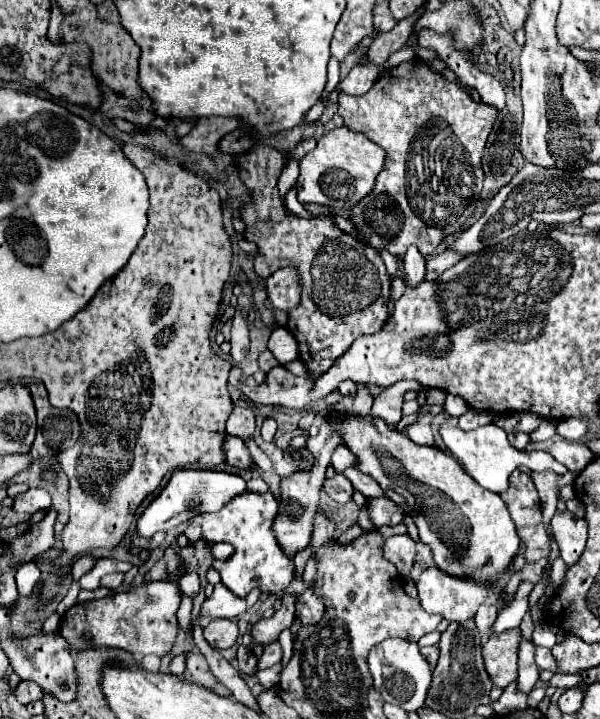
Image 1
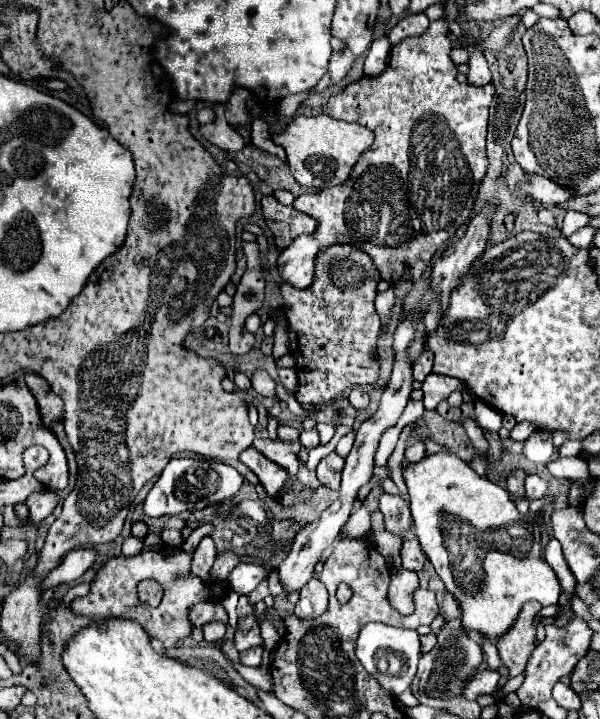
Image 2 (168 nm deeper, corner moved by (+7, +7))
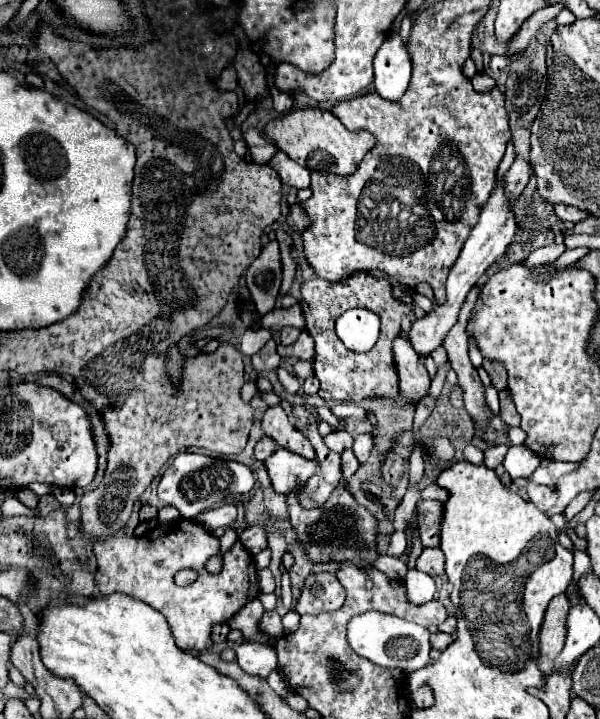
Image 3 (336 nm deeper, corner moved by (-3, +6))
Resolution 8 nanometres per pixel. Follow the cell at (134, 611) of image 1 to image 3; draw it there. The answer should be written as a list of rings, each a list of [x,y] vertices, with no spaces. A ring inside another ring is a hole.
[[[176,519],[152,529],[150,537],[116,535],[96,541],[94,555],[98,559],[98,571],[94,579],[102,595],[124,593],[160,611],[170,625],[176,645],[182,651],[196,653],[210,647],[212,625],[222,621],[226,623],[240,607],[260,595],[256,563],[244,545],[238,541],[232,551],[222,555],[220,573],[208,573],[206,561],[218,553],[220,541],[214,537],[214,533],[190,519]],[[184,567],[196,569],[200,577],[188,587],[178,587],[174,583],[174,575]]]

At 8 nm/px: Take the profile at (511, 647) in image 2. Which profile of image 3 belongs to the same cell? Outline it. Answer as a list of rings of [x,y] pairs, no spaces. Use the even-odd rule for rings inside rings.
[[[558,595],[554,597],[548,607],[546,607],[546,615],[544,621],[540,625],[540,661],[554,661],[556,653],[560,653],[560,649],[564,647],[564,639],[566,639],[566,613],[568,613],[570,605],[566,595]]]

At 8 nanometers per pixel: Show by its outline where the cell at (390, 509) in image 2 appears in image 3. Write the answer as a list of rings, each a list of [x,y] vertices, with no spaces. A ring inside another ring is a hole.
[[[418,501],[416,503],[416,523],[418,523],[418,537],[424,547],[438,547],[440,543],[440,501]]]

